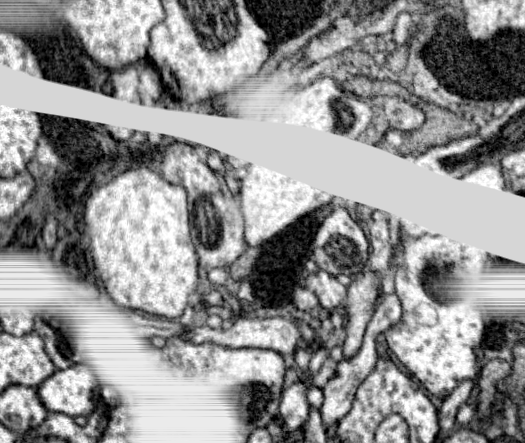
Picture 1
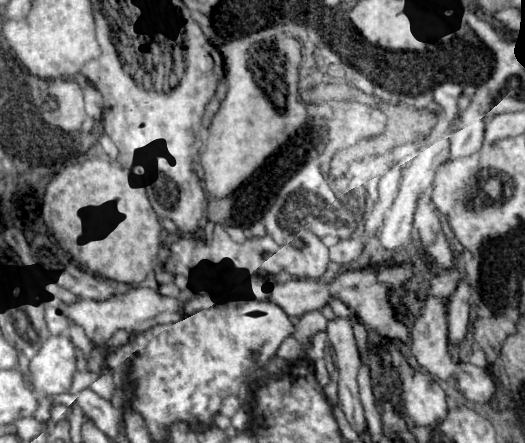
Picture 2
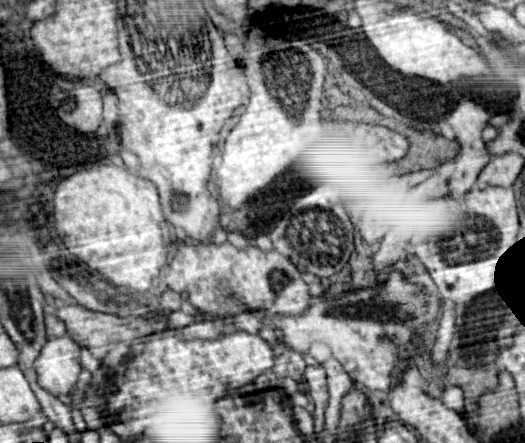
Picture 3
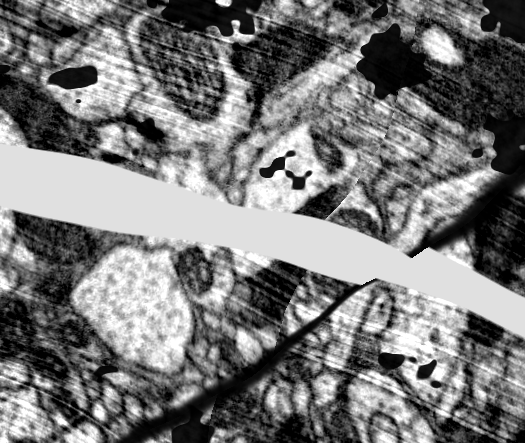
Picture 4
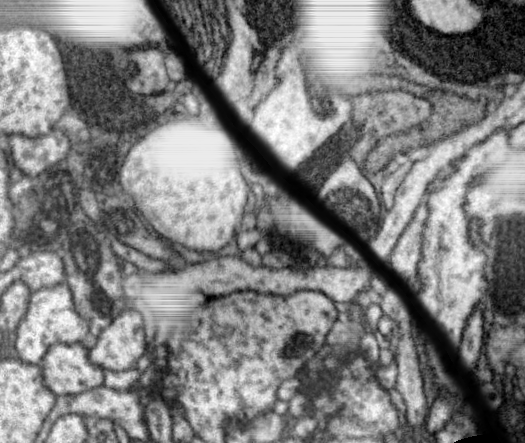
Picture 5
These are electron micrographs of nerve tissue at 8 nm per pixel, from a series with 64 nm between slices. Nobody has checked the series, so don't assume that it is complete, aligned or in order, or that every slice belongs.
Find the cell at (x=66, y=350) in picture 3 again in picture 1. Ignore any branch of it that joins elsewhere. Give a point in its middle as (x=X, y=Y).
(x=72, y=391)

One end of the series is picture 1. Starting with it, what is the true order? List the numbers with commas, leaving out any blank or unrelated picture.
1, 4, 5, 2, 3

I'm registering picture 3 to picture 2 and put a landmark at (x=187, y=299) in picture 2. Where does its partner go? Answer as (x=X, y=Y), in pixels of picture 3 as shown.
(x=191, y=312)

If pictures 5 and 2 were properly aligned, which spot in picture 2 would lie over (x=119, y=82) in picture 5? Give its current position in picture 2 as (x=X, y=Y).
(x=39, y=116)

